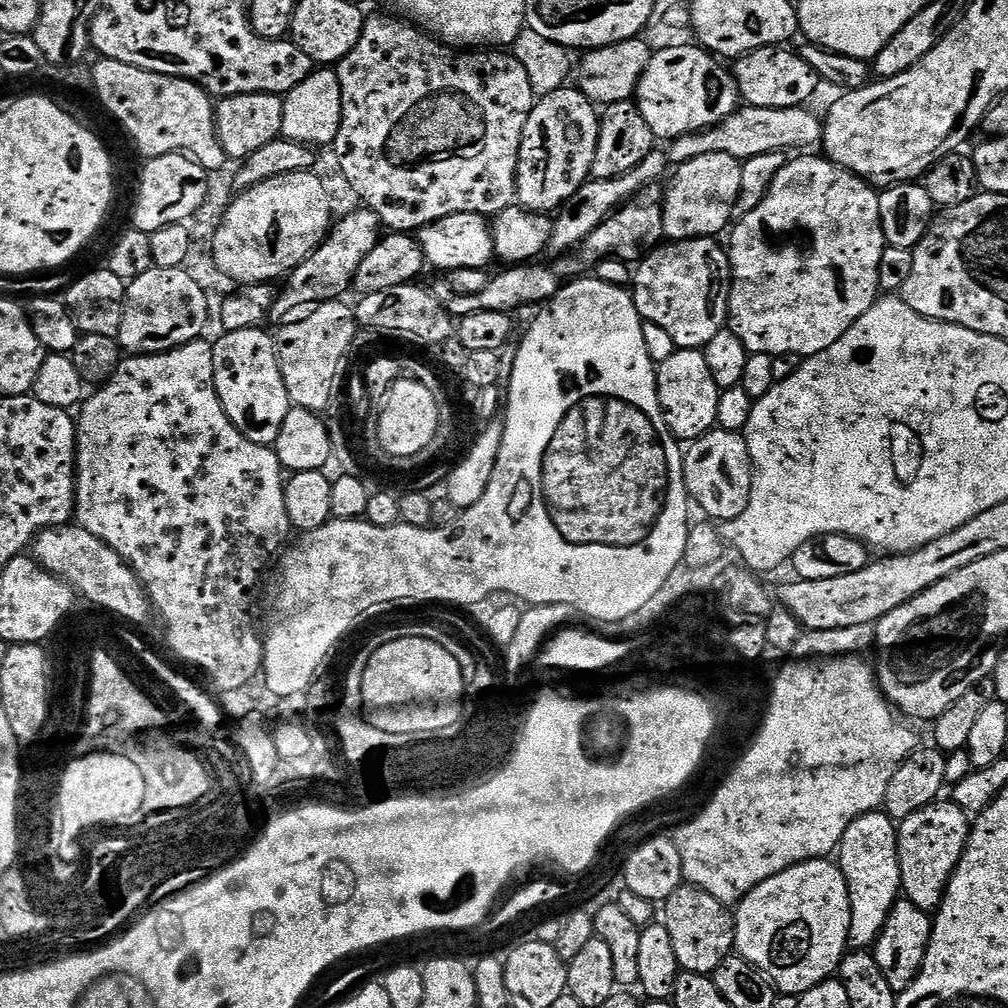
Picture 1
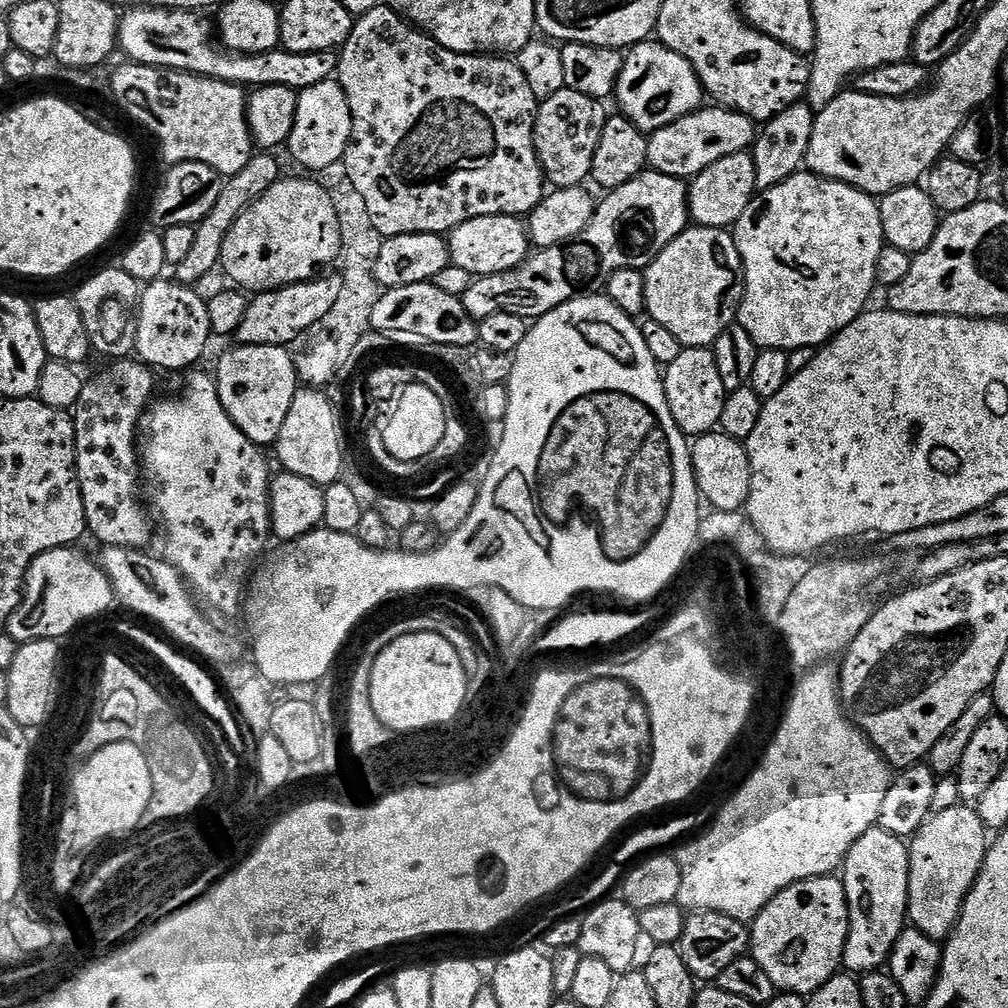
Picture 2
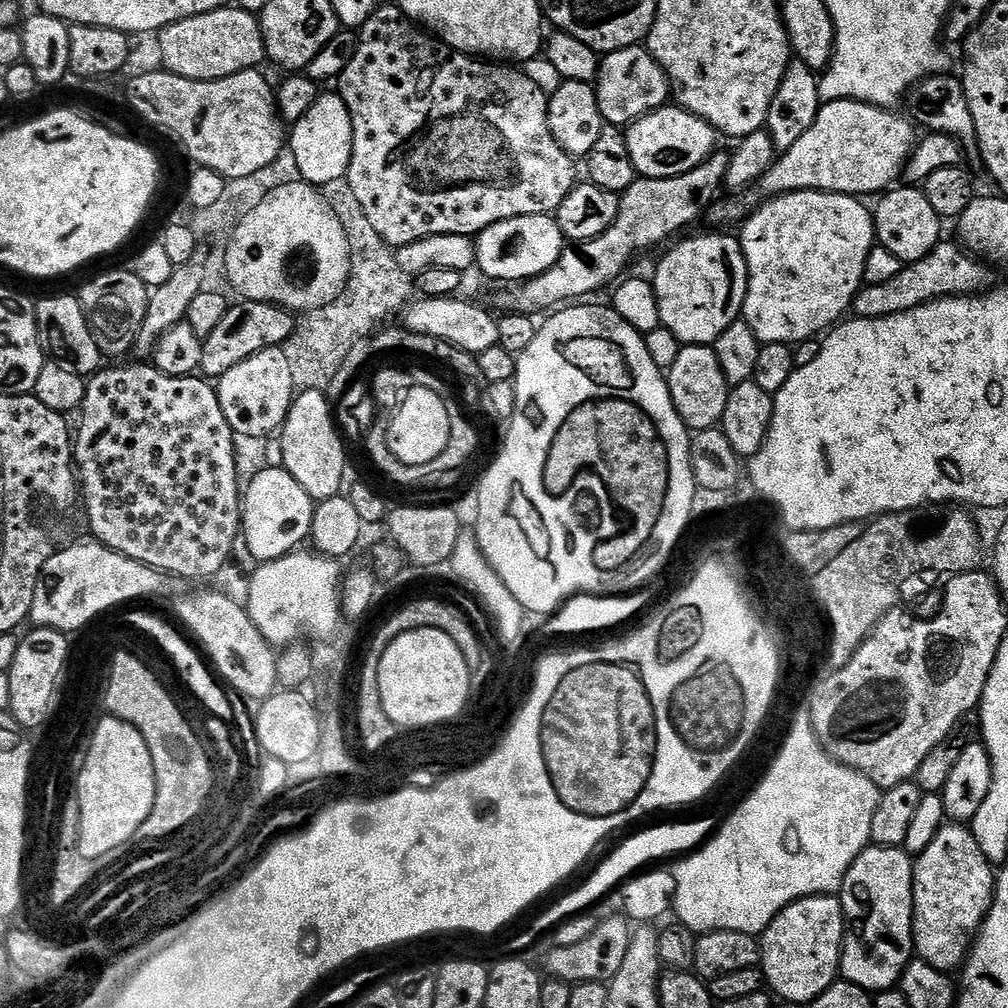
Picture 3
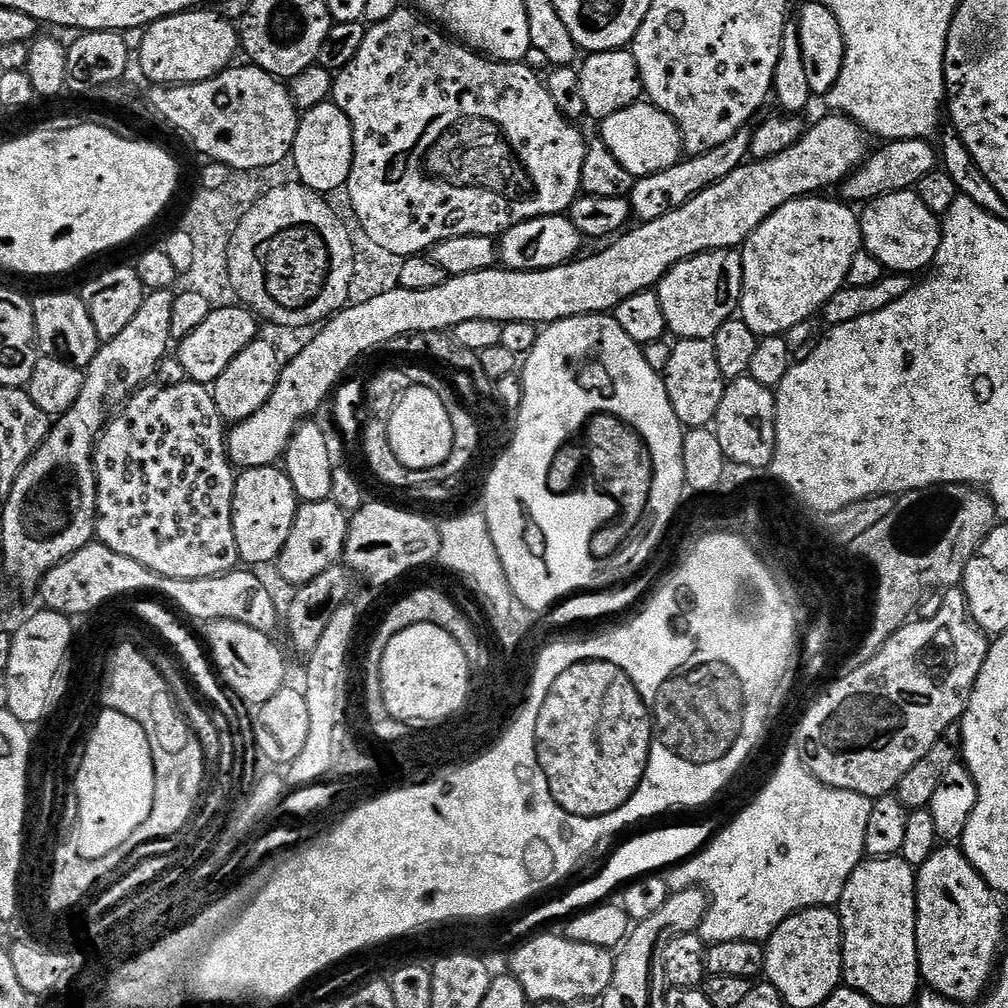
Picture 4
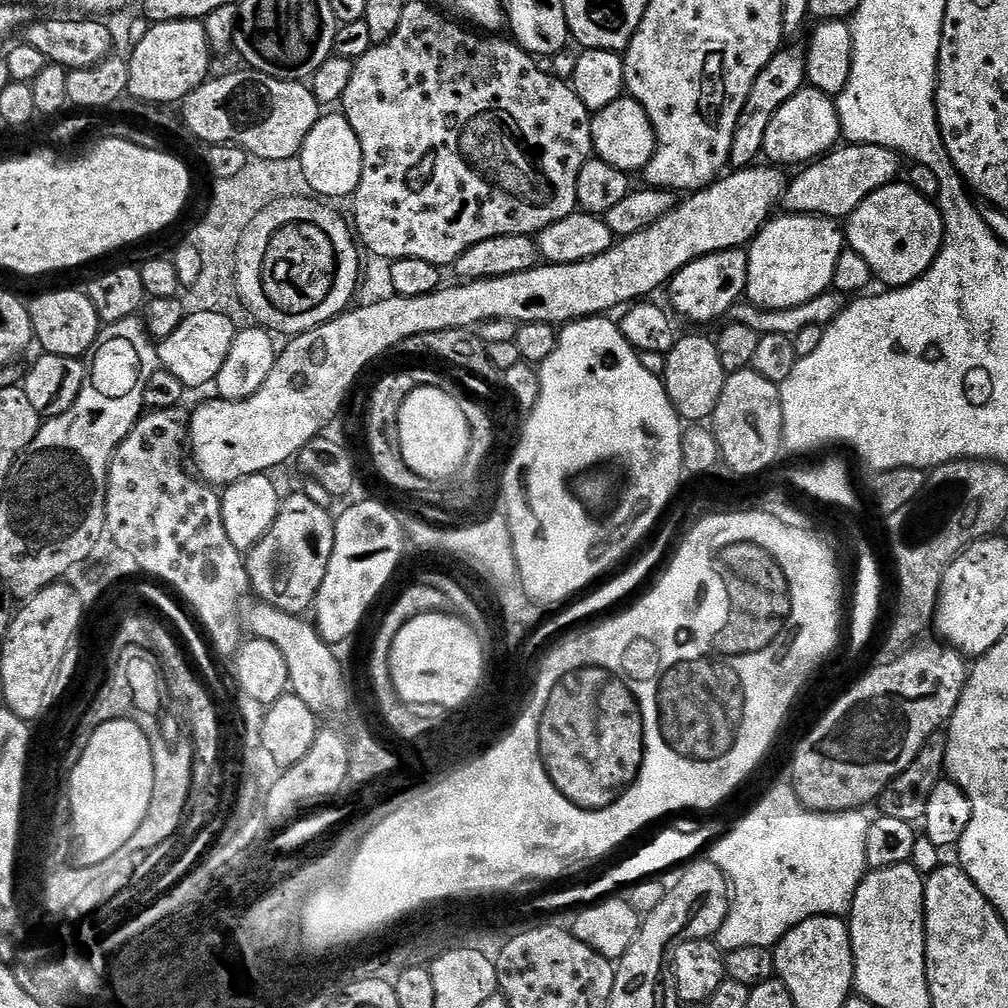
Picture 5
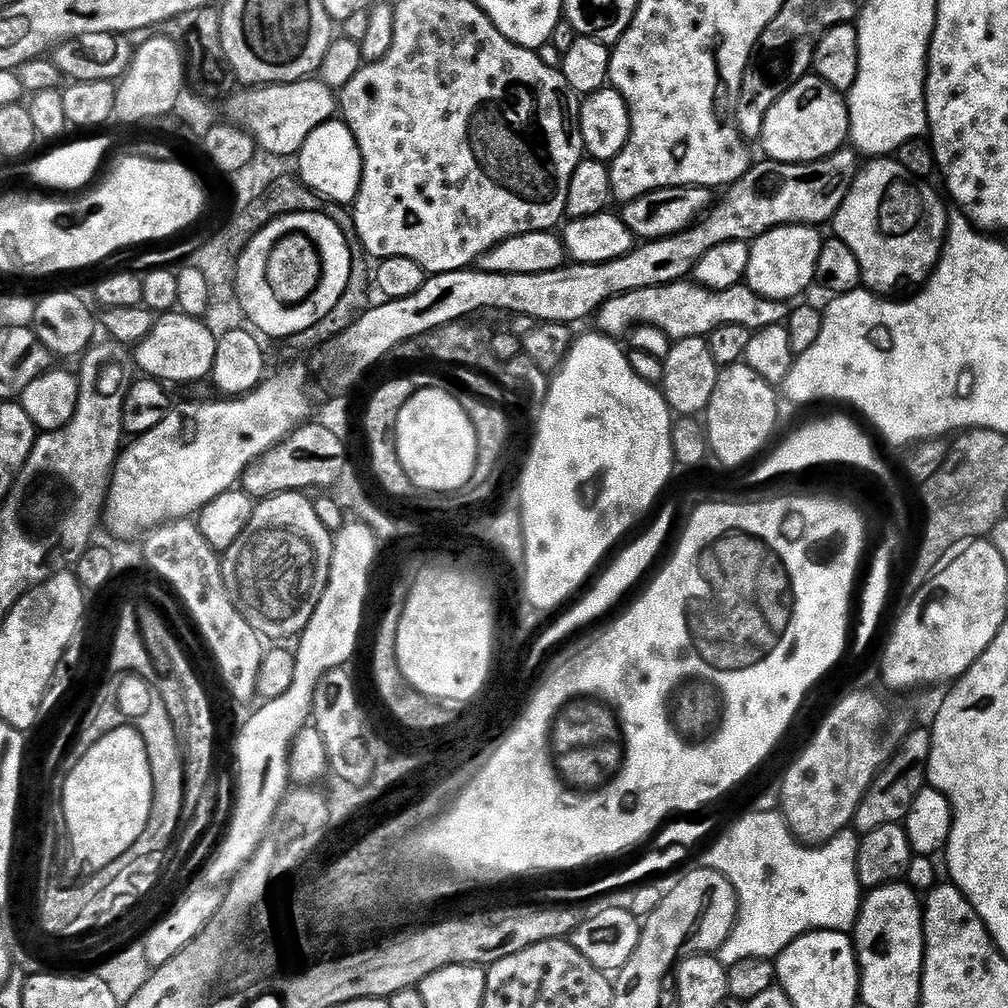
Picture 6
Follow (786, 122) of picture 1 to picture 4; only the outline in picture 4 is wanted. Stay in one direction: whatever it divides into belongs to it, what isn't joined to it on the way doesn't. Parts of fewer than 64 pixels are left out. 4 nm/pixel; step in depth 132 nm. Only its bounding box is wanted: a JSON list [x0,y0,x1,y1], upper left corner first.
[599,102,685,178]

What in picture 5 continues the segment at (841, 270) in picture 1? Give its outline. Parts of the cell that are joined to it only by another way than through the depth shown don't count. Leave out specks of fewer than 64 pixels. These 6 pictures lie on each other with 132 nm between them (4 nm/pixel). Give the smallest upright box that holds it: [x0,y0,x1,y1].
[746,214,846,310]

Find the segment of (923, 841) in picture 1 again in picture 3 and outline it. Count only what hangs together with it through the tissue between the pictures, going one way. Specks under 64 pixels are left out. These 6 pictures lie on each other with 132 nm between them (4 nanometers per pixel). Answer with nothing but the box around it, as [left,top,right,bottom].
[912,822,993,974]

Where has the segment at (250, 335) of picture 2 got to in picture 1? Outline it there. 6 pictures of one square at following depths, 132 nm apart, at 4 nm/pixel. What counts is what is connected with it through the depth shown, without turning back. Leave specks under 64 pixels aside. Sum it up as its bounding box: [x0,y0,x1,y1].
[272,206,382,317]

